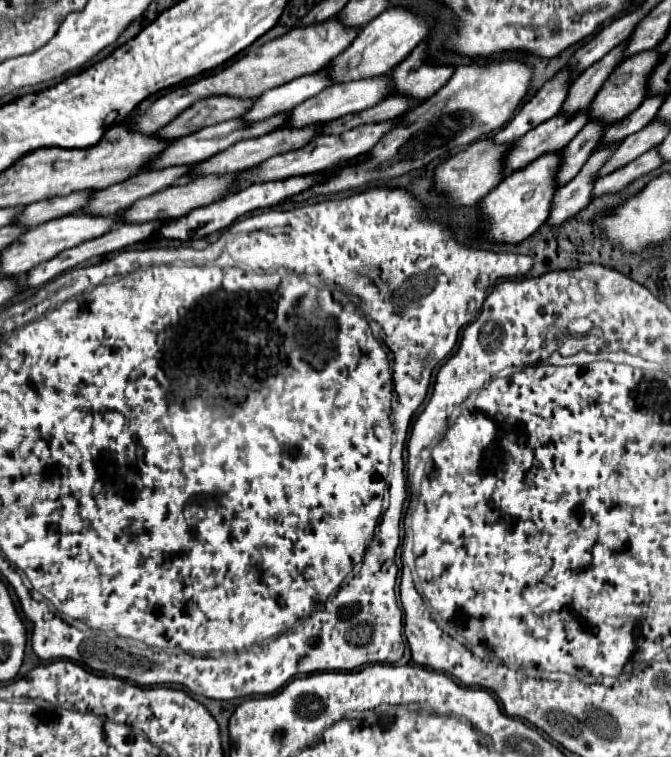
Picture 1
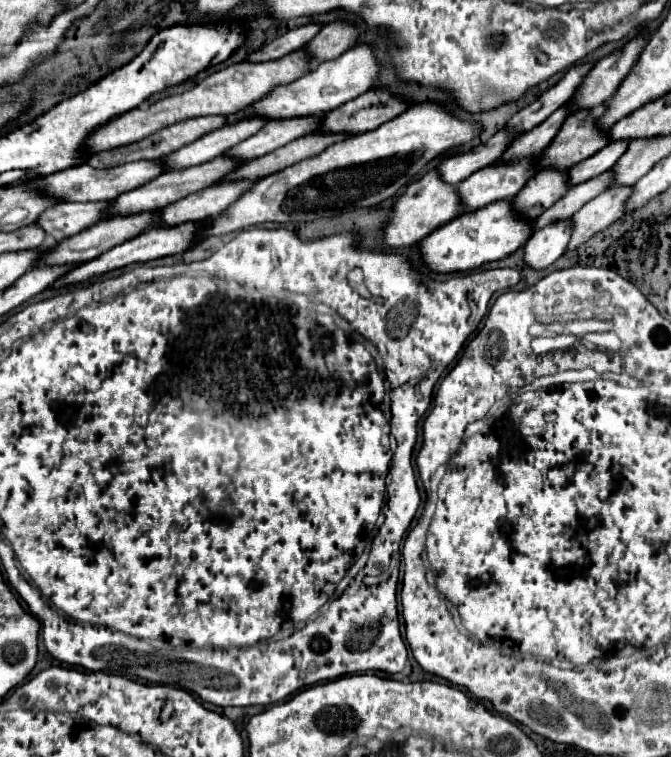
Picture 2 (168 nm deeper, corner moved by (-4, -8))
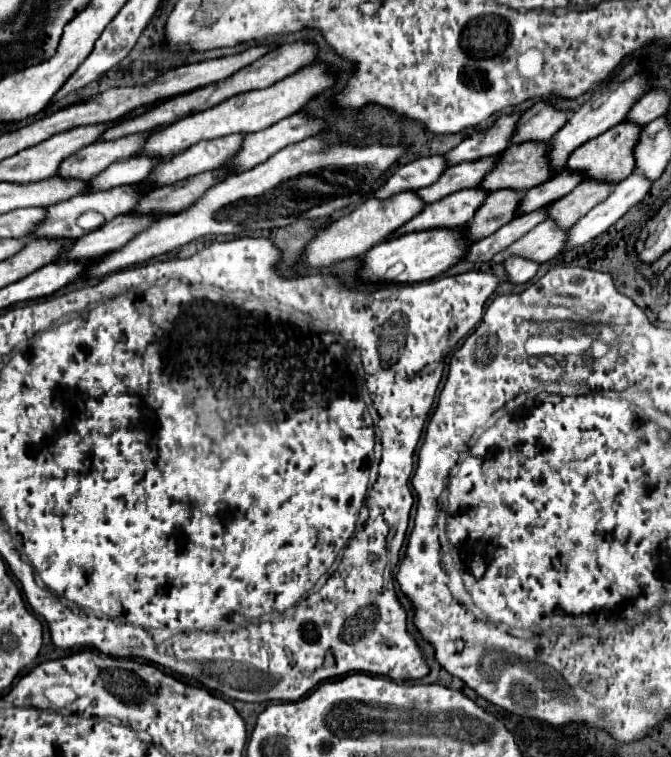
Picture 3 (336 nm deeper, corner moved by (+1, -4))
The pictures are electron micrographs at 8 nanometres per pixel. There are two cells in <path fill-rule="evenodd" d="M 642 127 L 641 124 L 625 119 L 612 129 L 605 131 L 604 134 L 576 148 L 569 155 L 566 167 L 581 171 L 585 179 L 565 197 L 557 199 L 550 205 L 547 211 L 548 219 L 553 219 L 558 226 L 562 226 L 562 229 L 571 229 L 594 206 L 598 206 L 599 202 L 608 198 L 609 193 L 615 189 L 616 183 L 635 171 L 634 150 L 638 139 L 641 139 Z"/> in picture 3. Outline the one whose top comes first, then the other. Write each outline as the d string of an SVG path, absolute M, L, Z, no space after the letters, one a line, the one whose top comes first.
M624 120L616 124L604 134L596 136L585 142L584 145L576 148L569 155L566 167L581 171L585 179L596 179L597 181L609 181L619 183L635 171L634 150L637 147L638 139L641 139L643 125Z
M584 179L569 194L550 205L547 211L548 219L553 219L562 229L571 229L594 206L608 198L615 186L615 182Z

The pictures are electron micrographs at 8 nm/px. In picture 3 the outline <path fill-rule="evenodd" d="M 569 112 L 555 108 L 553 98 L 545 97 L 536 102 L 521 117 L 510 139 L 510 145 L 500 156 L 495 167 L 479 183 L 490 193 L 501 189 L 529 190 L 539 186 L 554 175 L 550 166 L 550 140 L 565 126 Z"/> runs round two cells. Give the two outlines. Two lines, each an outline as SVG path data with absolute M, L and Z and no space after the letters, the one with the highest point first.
M545 97L536 102L521 117L510 139L512 144L529 140L550 142L551 138L565 126L569 112L555 108L553 98Z
M550 142L510 143L479 185L490 193L501 189L526 191L539 186L554 175L550 151Z

